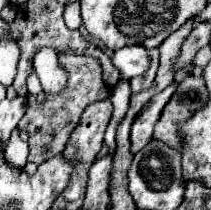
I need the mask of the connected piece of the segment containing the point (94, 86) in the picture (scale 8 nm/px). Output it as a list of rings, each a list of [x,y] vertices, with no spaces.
[[[59,54],[59,66],[67,72],[67,84],[57,96],[45,94],[45,100],[39,102],[35,96],[27,96],[27,112],[19,122],[19,128],[29,132],[29,162],[41,164],[53,154],[61,154],[69,142],[69,134],[77,128],[77,122],[81,122],[83,110],[99,100],[109,98],[109,88],[101,80],[101,64],[93,60],[91,56],[75,56],[75,54]]]

